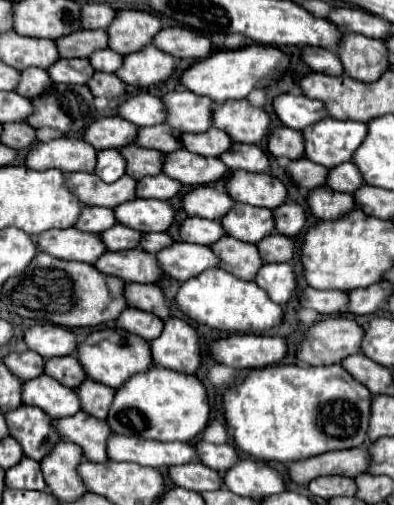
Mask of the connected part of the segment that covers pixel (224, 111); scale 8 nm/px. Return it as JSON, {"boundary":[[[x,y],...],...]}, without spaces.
{"boundary":[[[231,99],[211,113],[213,127],[225,131],[237,143],[261,143],[269,133],[269,115],[261,107],[251,107],[245,99]]]}

